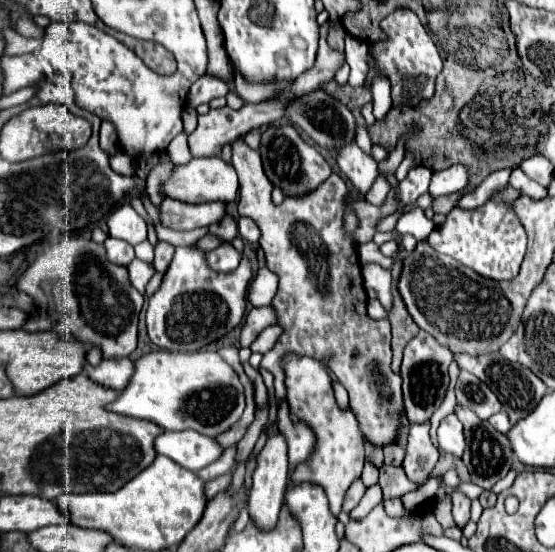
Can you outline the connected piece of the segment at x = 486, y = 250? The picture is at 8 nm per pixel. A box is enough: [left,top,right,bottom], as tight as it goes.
[428,187,526,281]

